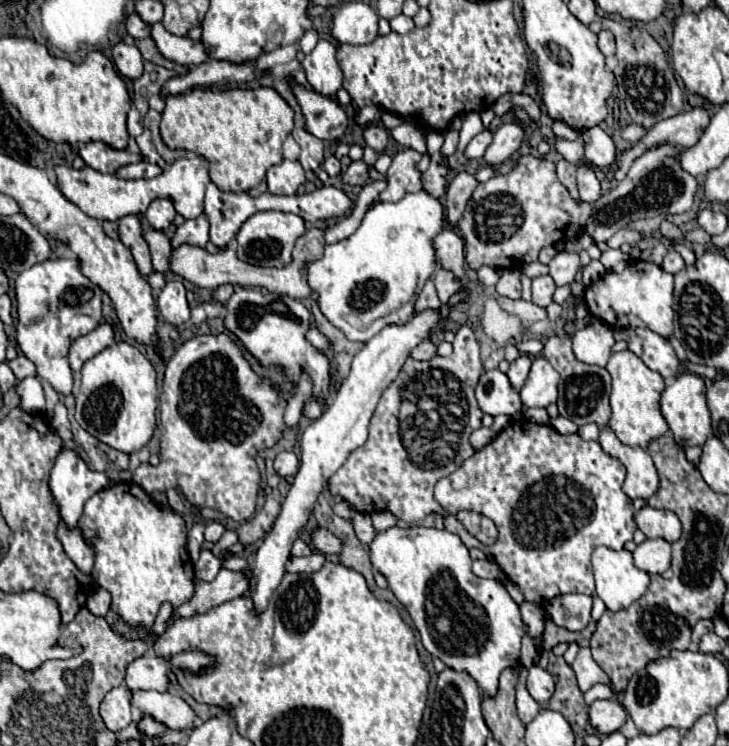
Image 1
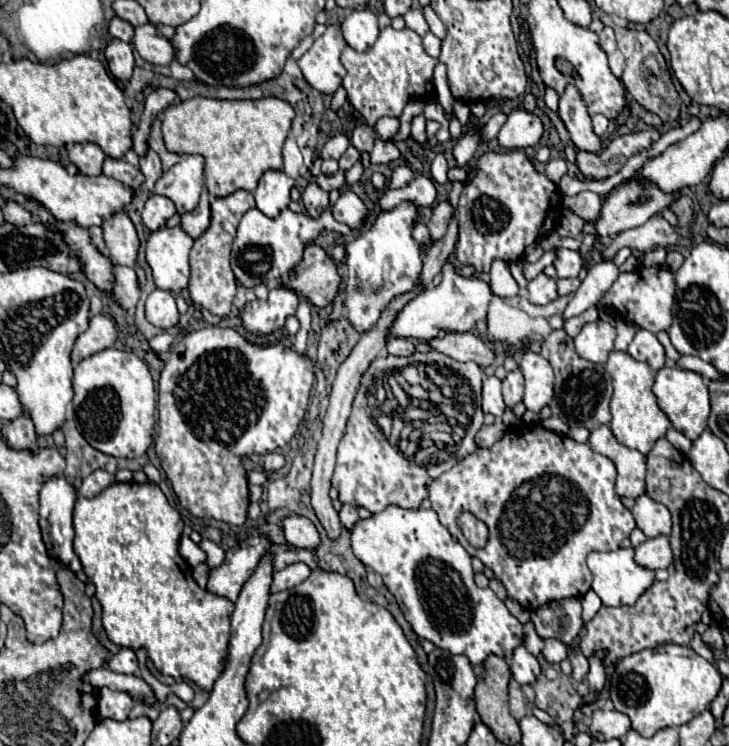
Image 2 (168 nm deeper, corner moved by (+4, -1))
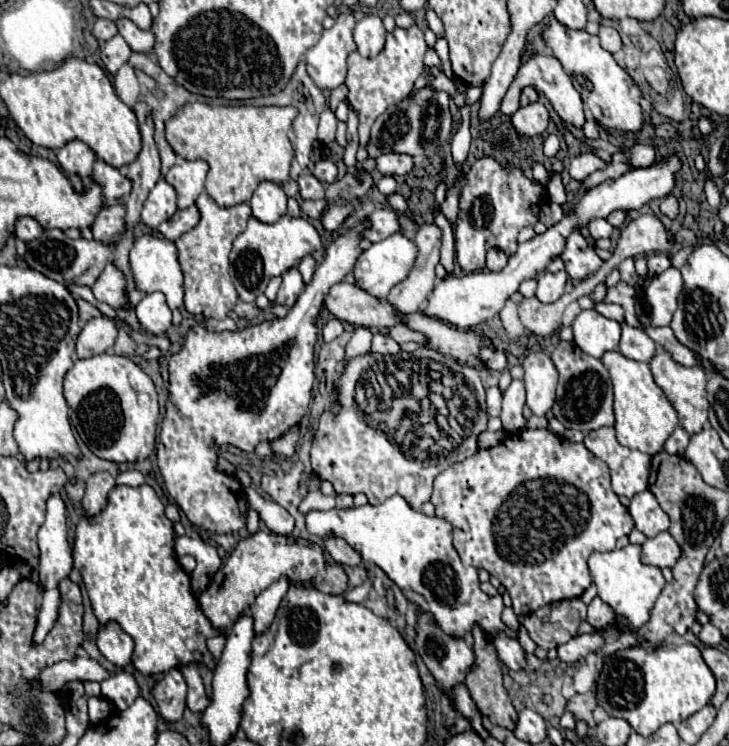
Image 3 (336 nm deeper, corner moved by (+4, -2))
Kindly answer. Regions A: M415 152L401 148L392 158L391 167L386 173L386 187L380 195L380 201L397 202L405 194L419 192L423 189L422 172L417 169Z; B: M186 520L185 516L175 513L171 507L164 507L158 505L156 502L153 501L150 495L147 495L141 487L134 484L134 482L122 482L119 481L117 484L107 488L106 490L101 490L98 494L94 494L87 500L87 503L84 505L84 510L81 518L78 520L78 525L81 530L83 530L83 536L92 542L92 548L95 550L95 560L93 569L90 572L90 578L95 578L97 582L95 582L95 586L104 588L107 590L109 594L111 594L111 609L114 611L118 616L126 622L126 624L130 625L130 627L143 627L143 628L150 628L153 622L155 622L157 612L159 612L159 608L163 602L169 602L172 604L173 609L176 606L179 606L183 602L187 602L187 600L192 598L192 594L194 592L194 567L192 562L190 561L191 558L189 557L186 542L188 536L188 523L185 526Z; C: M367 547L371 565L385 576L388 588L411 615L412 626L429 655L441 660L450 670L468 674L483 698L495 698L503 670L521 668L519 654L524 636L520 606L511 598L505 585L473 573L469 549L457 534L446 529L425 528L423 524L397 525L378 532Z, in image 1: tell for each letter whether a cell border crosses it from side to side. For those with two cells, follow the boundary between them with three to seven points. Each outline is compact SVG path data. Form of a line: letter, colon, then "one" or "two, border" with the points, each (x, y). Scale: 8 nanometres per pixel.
A: one
B: one
C: one

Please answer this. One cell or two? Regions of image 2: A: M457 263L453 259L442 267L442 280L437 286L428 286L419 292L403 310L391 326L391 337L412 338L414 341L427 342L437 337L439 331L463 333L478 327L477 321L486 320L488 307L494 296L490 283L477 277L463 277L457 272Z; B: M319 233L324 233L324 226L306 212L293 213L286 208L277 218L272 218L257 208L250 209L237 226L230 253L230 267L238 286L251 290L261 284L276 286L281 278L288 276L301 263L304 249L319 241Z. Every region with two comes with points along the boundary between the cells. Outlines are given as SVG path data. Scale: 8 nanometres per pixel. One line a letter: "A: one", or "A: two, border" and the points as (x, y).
A: one
B: one

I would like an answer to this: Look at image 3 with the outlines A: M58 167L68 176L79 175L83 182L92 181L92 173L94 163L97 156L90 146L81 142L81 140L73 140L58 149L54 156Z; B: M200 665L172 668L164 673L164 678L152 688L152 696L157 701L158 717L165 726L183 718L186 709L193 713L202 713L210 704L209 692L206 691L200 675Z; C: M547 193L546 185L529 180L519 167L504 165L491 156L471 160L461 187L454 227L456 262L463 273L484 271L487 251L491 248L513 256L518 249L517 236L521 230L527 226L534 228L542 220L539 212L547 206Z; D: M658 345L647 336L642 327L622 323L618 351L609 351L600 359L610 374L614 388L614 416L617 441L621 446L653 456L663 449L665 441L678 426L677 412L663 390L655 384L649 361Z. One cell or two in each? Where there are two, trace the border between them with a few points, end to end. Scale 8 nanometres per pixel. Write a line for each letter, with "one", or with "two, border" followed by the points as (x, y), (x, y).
A: one
B: two, border (180, 669), (187, 689), (185, 697), (186, 708)
C: one
D: two, border (618, 351), (630, 359), (648, 363)

